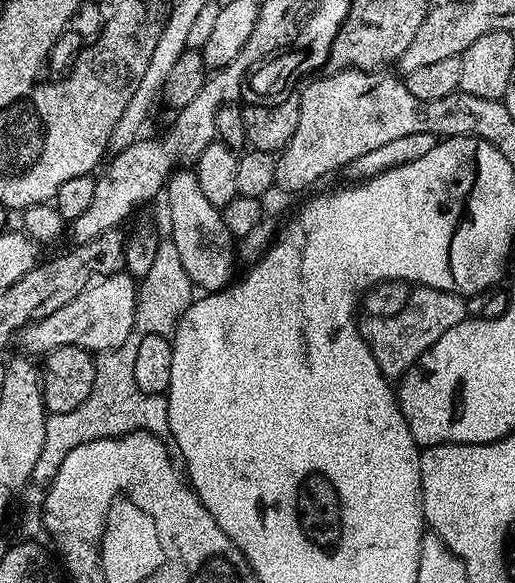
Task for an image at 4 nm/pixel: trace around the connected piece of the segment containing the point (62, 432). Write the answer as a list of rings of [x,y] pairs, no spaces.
[[[137,383],[129,385],[112,385],[112,402],[106,410],[92,418],[88,416],[88,401],[73,411],[51,419],[51,428],[47,431],[44,450],[41,452],[39,475],[45,478],[53,477],[63,464],[64,458],[84,442],[98,441],[100,438],[120,437],[126,433],[151,428],[151,431],[160,434],[169,429],[169,399],[162,394],[142,396]]]

